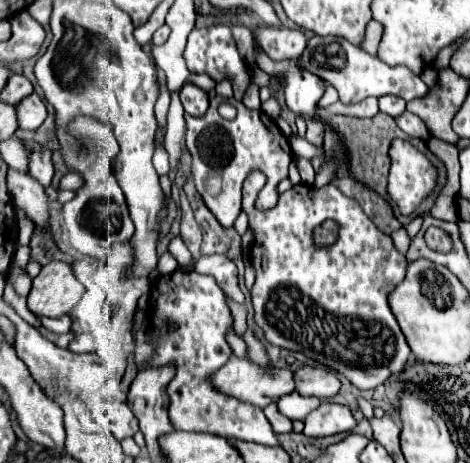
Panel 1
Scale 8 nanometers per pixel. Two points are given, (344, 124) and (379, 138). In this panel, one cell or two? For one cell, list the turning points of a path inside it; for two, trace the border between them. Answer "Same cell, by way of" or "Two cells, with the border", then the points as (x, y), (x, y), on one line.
Same cell, by way of (360, 135)

